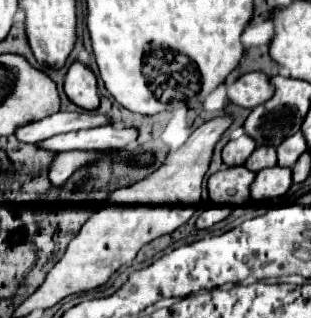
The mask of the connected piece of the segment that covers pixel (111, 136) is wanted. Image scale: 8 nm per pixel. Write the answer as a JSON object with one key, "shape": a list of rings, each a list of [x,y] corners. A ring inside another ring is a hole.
{"shape":[[[95,127],[87,131],[77,131],[69,135],[55,135],[51,139],[45,139],[39,143],[43,149],[51,151],[71,151],[71,149],[83,149],[83,151],[109,151],[109,149],[125,149],[129,143],[135,143],[139,137],[139,131],[133,127]]]}

